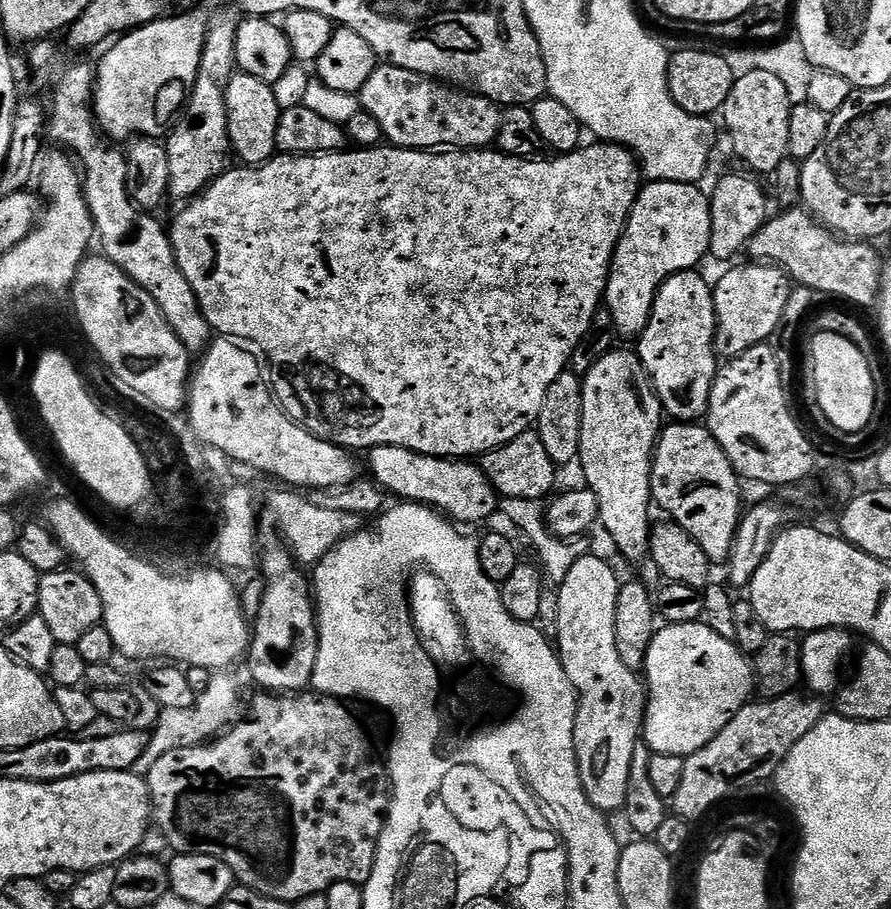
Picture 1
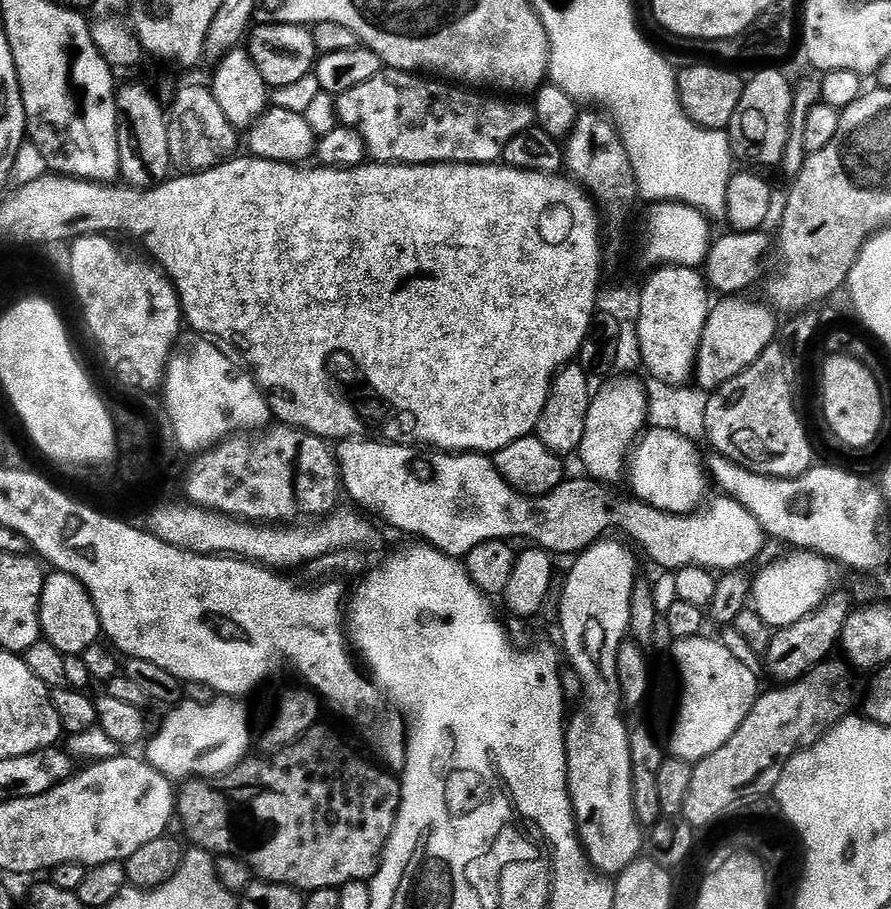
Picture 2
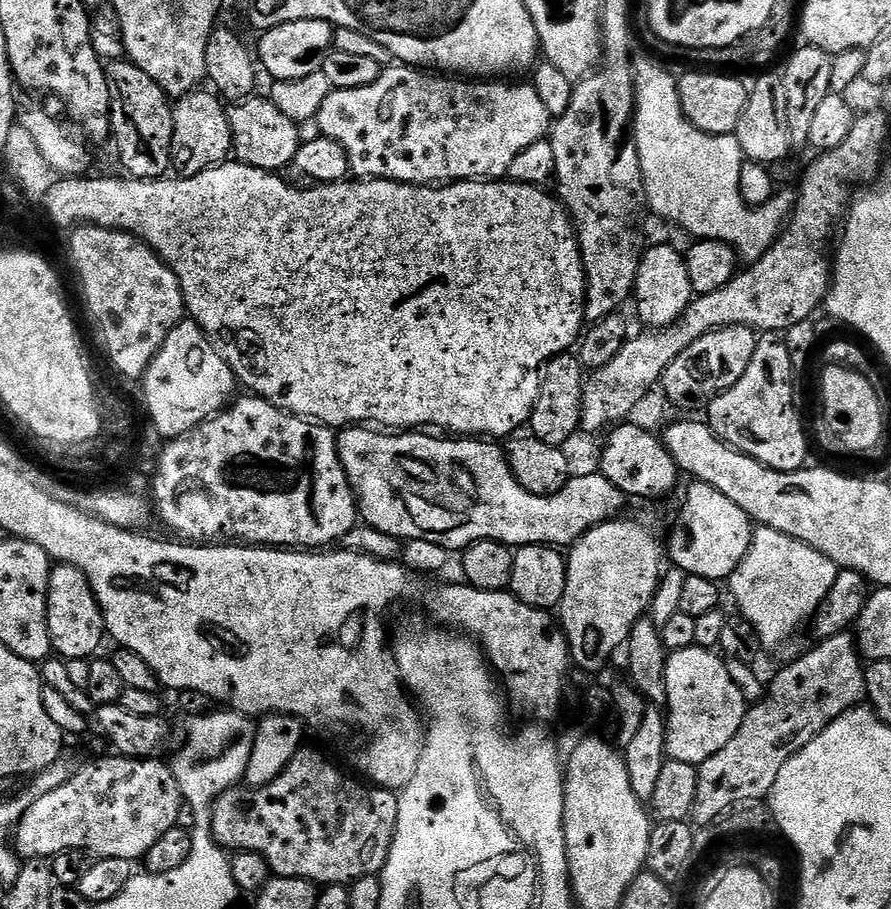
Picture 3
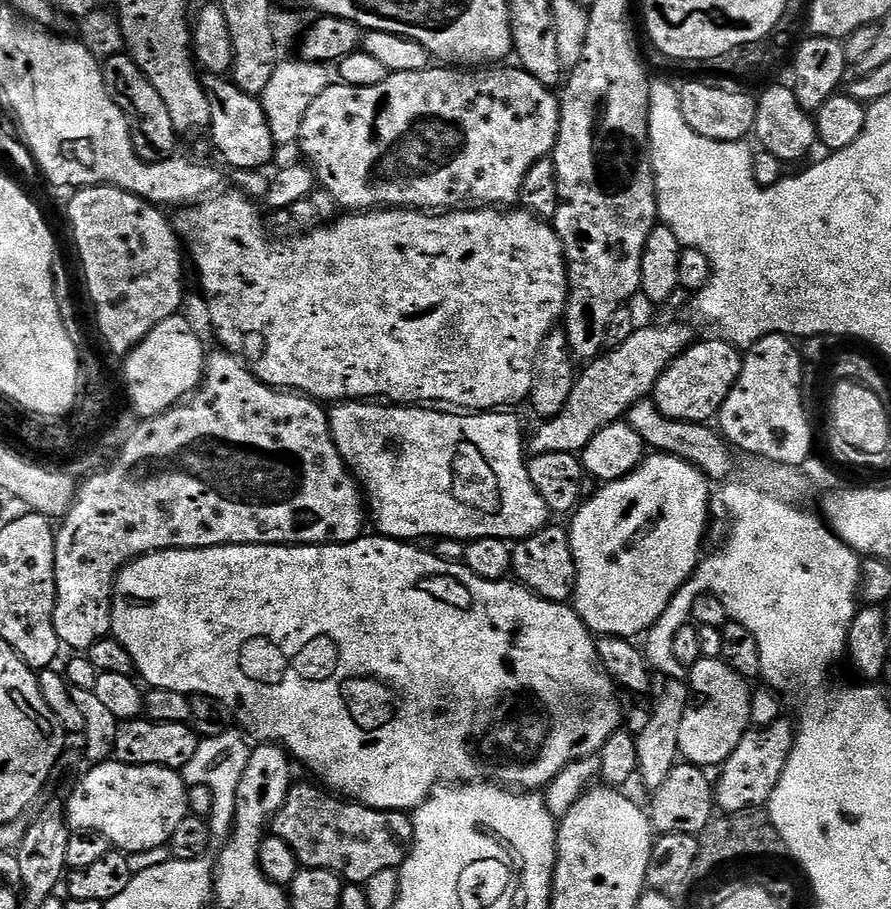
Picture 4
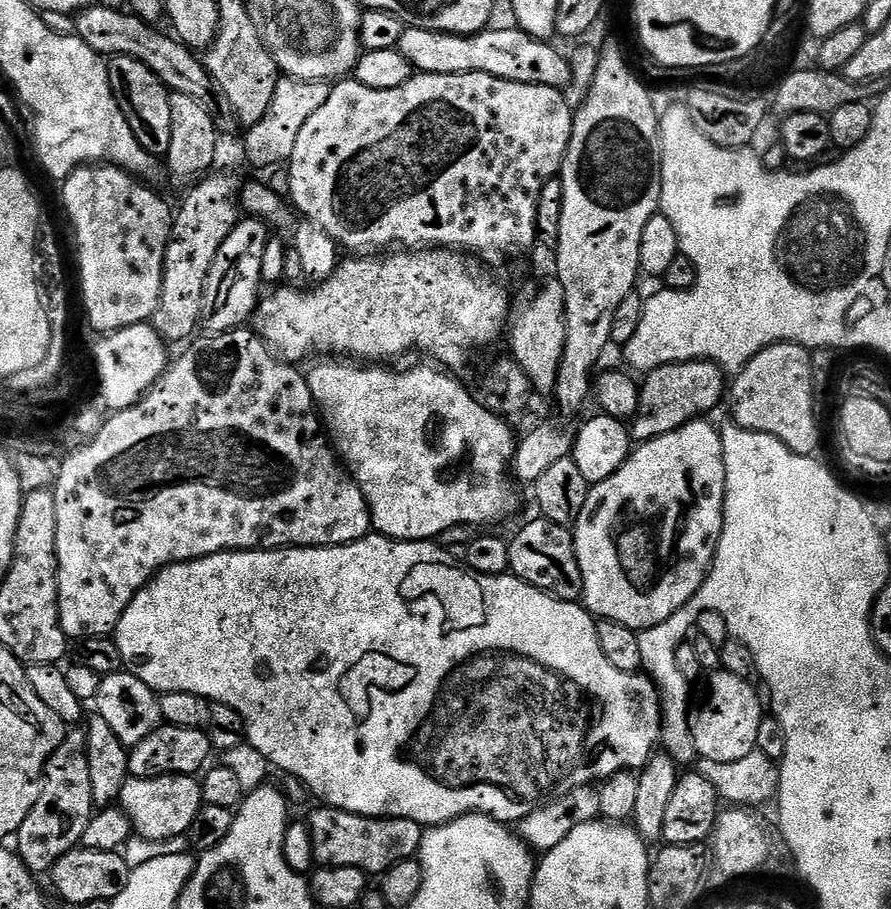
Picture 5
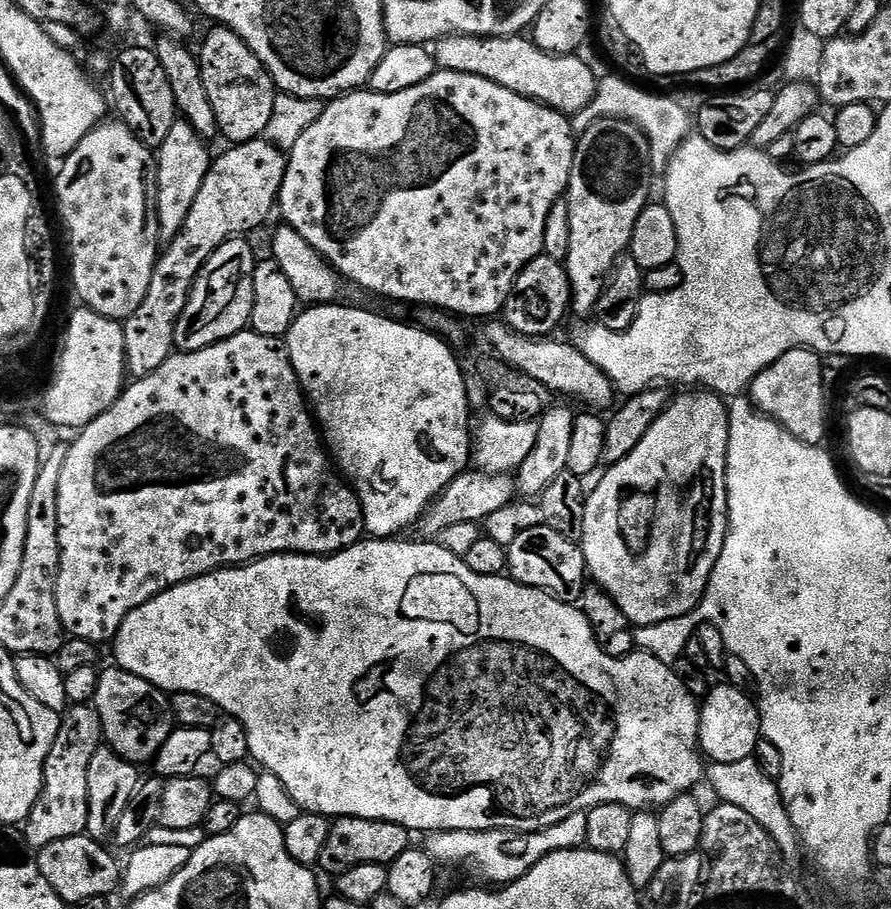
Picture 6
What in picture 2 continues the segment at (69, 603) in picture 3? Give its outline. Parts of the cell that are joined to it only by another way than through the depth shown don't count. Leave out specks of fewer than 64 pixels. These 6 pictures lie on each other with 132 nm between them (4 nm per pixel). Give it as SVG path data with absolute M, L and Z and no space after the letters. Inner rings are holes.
M55 570L49 571L45 575L40 599L40 631L43 639L48 640L50 646L54 646L54 650L58 650L63 656L83 656L86 650L90 650L90 646L101 643L102 629L98 610L90 598L86 586L82 586L82 582L78 582L78 578Z

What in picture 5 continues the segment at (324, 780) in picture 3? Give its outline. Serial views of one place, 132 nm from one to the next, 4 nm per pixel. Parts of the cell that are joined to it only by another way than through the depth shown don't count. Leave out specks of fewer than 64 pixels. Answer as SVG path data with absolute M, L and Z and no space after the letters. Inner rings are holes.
M316 806L306 818L306 825L312 843L312 859L317 865L325 868L354 866L366 874L379 874L398 862L413 859L419 853L425 833L422 825L413 820L359 816L327 806Z

